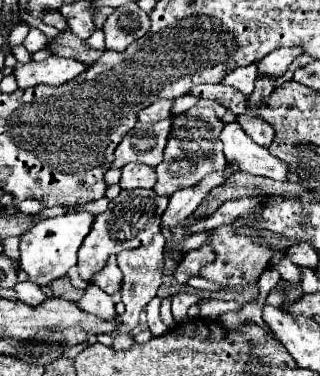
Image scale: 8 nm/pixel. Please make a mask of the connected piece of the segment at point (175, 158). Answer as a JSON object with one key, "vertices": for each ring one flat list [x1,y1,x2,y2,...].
{"vertices":[[193,106,187,112,173,118,173,128,165,148,163,162,155,168,157,184,153,190,159,196,171,196,175,190,191,188,199,184,199,180,207,178,211,172,221,172,225,168,223,144,219,140,221,128,223,128,223,122,215,116,213,108]]}

